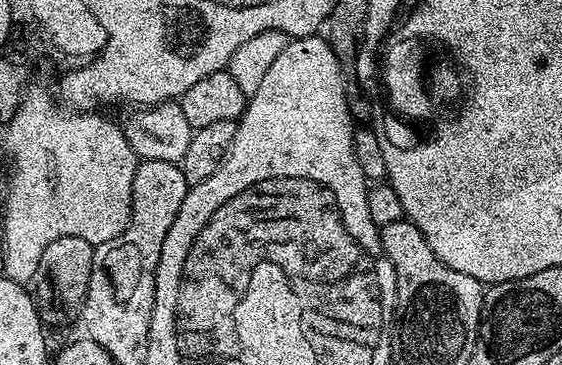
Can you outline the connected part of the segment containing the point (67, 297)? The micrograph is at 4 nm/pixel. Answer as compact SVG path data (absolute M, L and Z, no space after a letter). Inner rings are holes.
M61 236L41 253L37 271L34 273L32 291L45 326L60 325L79 314L85 304L93 258L94 246L80 236Z

